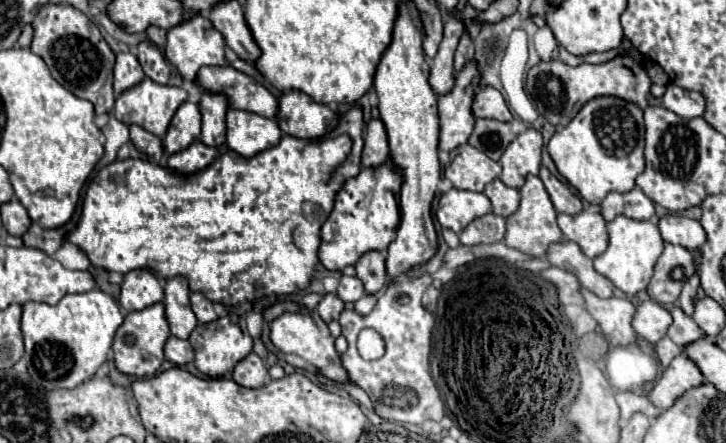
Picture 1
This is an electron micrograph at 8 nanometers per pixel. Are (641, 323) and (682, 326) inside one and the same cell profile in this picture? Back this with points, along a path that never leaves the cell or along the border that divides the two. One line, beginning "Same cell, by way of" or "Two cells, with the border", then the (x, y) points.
Two cells, with the border (667, 336), (669, 327), (673, 324), (673, 316), (670, 312), (671, 308)

